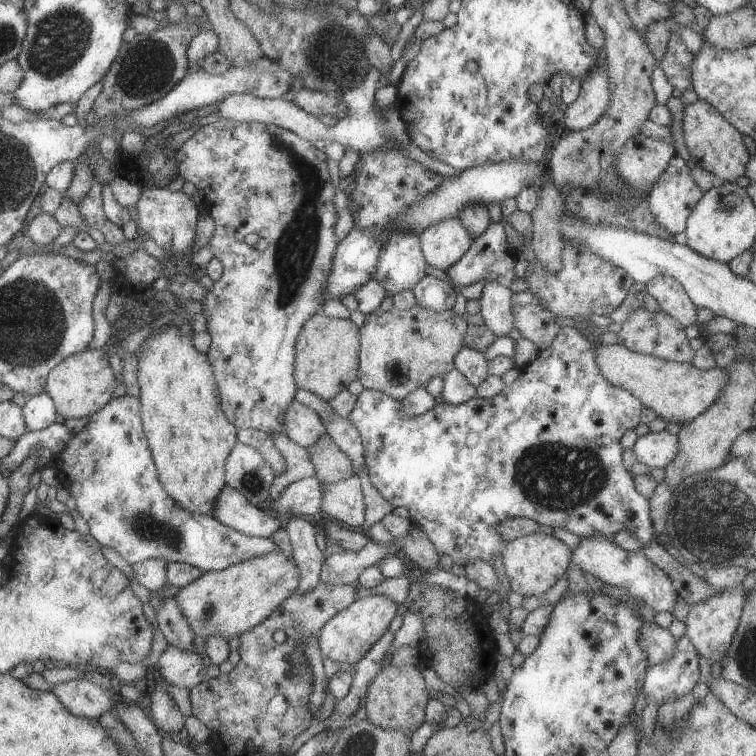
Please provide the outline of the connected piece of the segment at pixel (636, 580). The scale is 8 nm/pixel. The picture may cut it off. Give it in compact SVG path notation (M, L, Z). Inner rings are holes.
M593 536L593 538L581 539L577 548L572 551L571 558L581 571L591 574L604 584L622 588L641 605L646 604L651 607L653 612L673 612L673 604L679 596L675 593L671 578L654 566L653 562L649 562L641 550L625 552L619 546L615 546L610 538Z

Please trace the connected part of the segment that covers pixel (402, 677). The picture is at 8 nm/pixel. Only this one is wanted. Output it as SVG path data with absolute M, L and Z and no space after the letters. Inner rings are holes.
M393 664L383 666L372 679L366 691L366 721L385 730L407 730L413 734L424 723L428 690L425 690L421 676L421 667L395 667Z

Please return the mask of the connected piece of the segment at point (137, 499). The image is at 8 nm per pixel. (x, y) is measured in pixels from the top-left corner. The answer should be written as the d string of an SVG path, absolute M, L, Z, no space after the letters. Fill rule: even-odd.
M133 396L113 398L106 406L89 416L85 427L72 433L65 446L52 448L58 484L69 491L75 500L77 512L89 527L90 535L100 547L115 550L125 562L133 565L148 559L184 563L202 572L221 571L245 560L269 554L277 549L270 538L251 537L240 534L218 522L212 516L194 514L181 509L163 490L157 478L154 460L142 430L140 401Z

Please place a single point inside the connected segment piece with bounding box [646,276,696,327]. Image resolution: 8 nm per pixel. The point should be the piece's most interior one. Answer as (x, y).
(672, 300)

